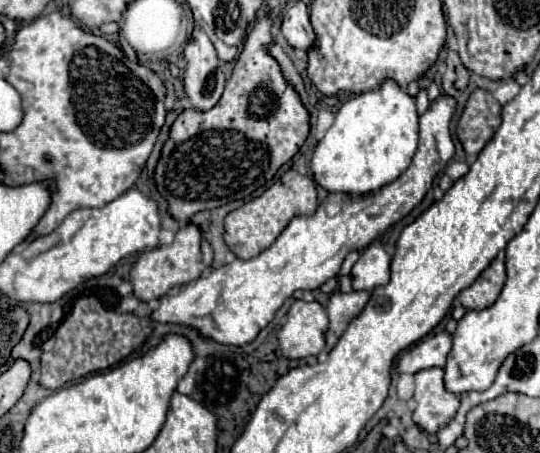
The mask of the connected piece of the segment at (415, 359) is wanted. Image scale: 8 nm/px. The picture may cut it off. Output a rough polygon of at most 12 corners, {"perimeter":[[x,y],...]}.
{"perimeter":[[438,332],[404,352],[396,368],[408,374],[444,368],[452,336]]}

